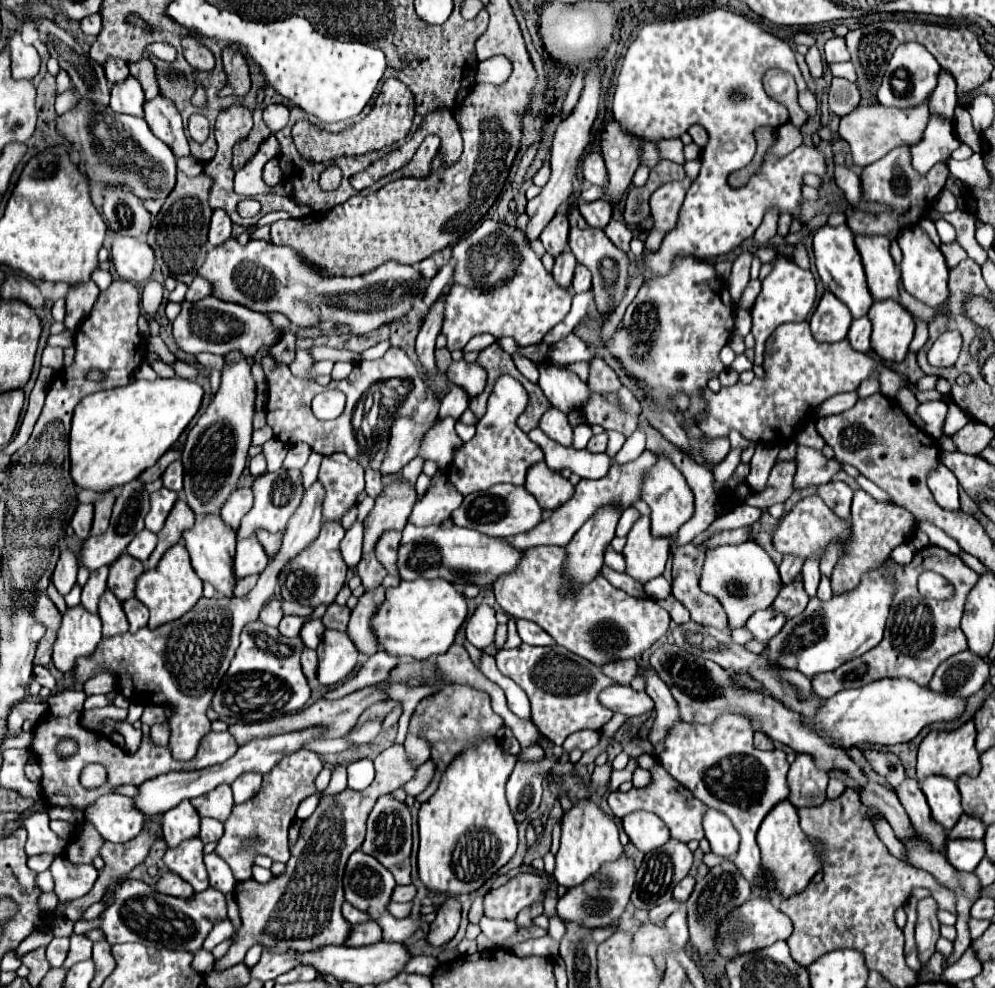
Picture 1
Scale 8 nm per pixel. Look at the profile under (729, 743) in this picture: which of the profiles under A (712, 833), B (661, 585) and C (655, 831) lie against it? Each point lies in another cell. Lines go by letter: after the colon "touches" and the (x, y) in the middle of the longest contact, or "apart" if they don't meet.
A: touches (731, 824)
B: apart
C: apart

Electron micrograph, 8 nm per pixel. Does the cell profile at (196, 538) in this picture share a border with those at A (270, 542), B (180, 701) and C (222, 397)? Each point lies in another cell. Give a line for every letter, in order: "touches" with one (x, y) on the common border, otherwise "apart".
A: apart
B: touches (223, 595)
C: touches (206, 514)

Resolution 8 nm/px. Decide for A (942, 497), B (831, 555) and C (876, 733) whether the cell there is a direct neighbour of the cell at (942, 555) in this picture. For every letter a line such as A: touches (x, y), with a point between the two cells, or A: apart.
A: apart
B: apart
C: touches (877, 679)

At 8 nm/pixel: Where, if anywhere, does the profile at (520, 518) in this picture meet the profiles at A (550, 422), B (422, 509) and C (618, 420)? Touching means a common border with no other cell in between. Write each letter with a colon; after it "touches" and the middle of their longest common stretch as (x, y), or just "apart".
A: apart
B: touches (457, 507)
C: apart

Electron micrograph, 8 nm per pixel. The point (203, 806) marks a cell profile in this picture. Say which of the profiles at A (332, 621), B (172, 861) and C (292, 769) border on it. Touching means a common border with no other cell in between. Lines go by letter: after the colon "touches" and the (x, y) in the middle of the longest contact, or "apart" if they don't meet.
A: apart
B: apart
C: touches (229, 813)

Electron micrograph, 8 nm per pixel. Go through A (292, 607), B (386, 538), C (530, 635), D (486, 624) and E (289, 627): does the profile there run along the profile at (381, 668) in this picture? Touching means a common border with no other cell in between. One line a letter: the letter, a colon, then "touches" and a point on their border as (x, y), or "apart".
A: apart
B: apart
C: apart
D: apart
E: apart

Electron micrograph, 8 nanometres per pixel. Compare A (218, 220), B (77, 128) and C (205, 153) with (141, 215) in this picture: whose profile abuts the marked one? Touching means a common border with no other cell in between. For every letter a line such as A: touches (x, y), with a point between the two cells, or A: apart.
A: apart
B: touches (127, 188)
C: apart

